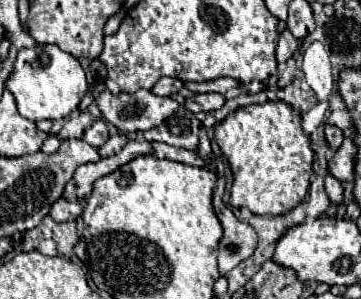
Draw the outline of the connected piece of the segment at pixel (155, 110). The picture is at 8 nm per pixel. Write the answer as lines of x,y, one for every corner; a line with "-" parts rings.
103,90
97,98
97,106
107,122
119,132
145,132
159,126
177,110
177,102
171,98
153,96
149,90
137,90
133,94

